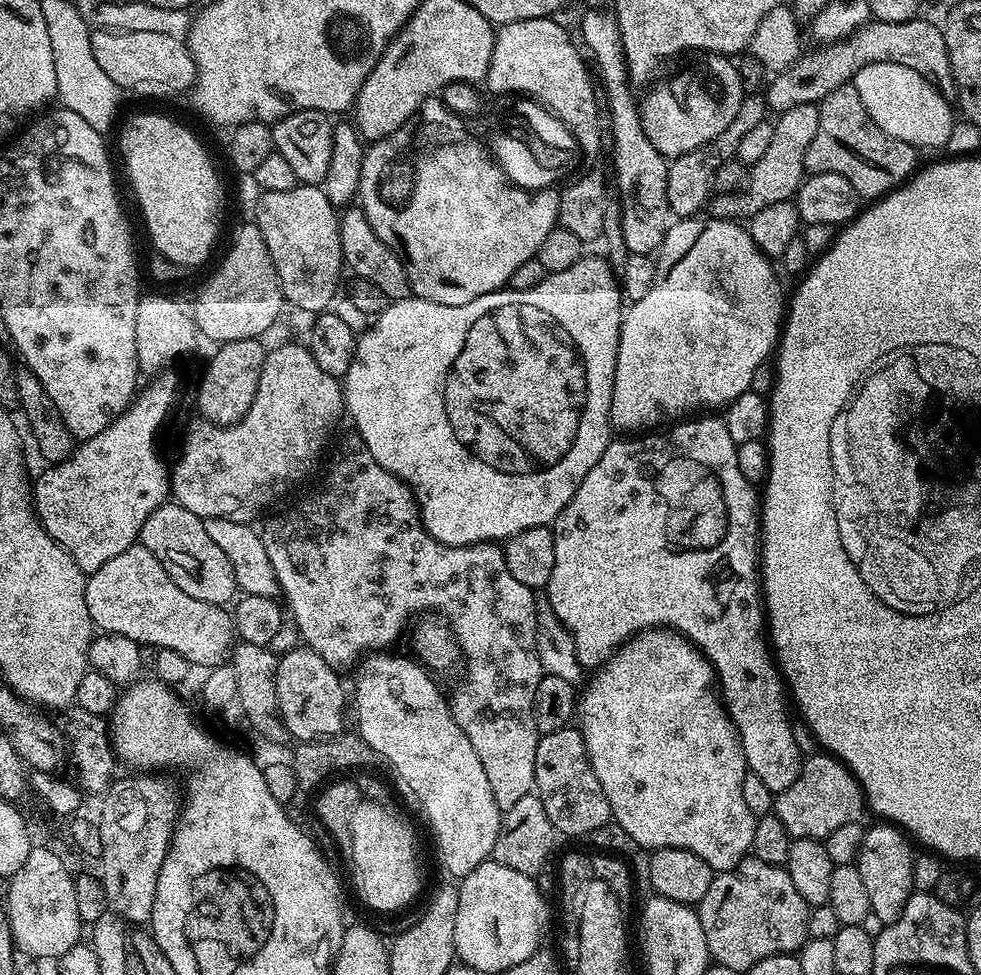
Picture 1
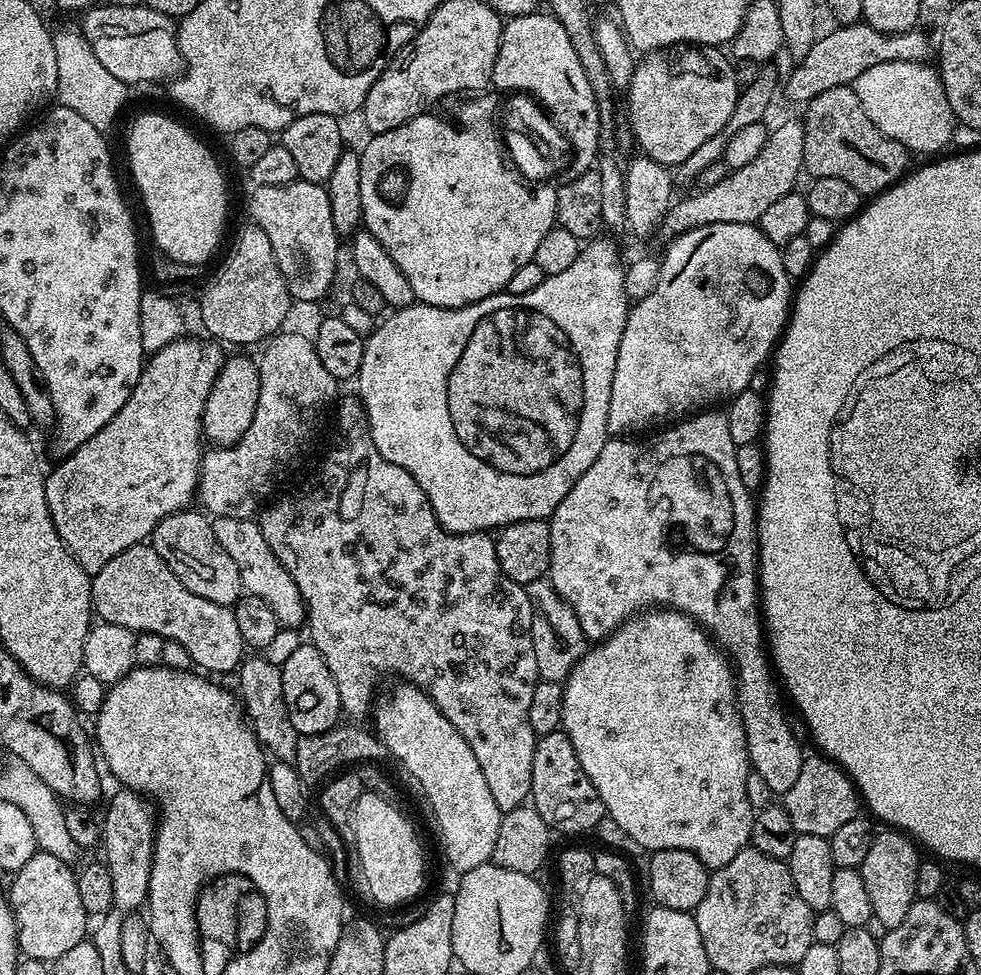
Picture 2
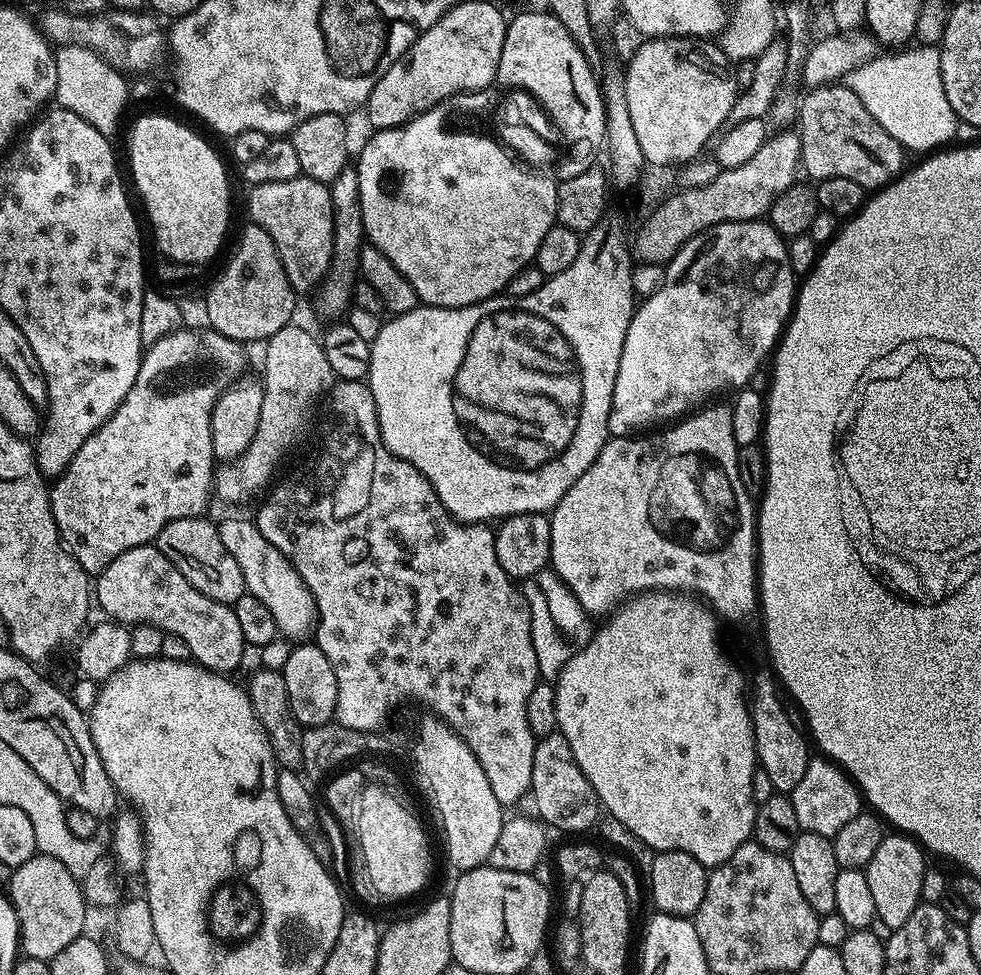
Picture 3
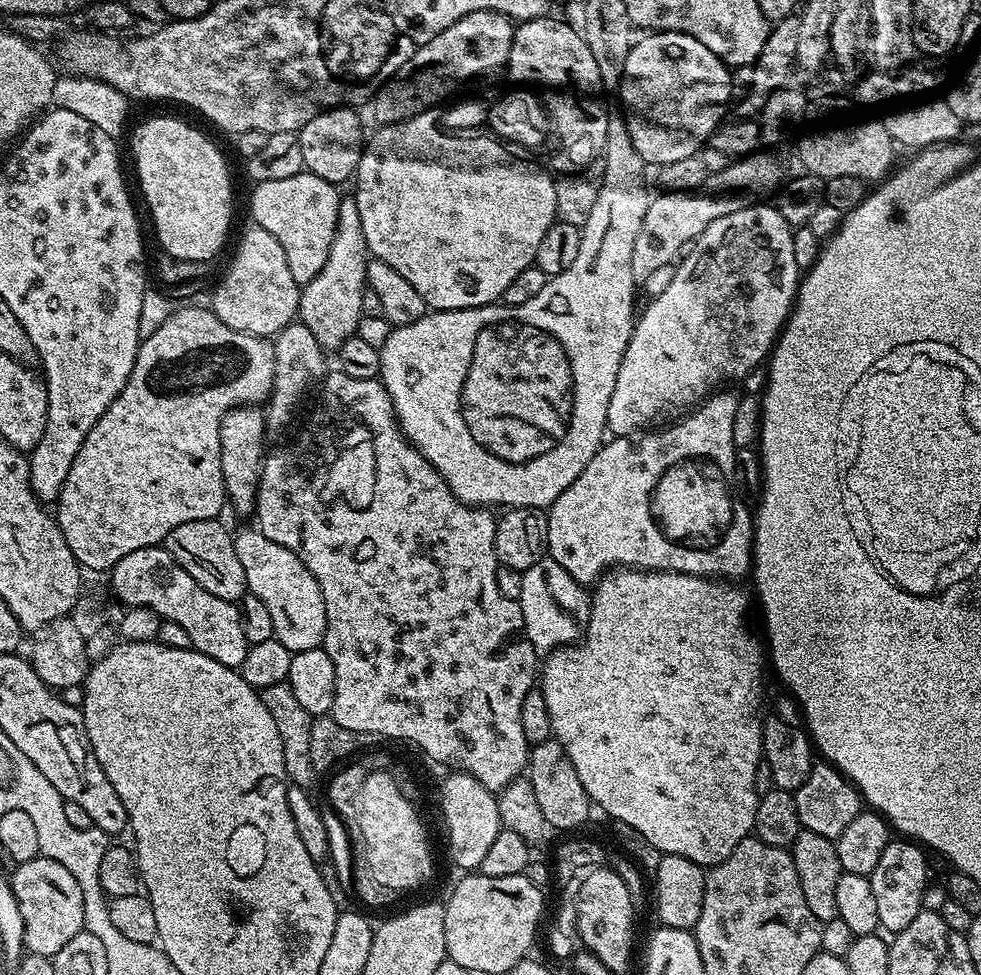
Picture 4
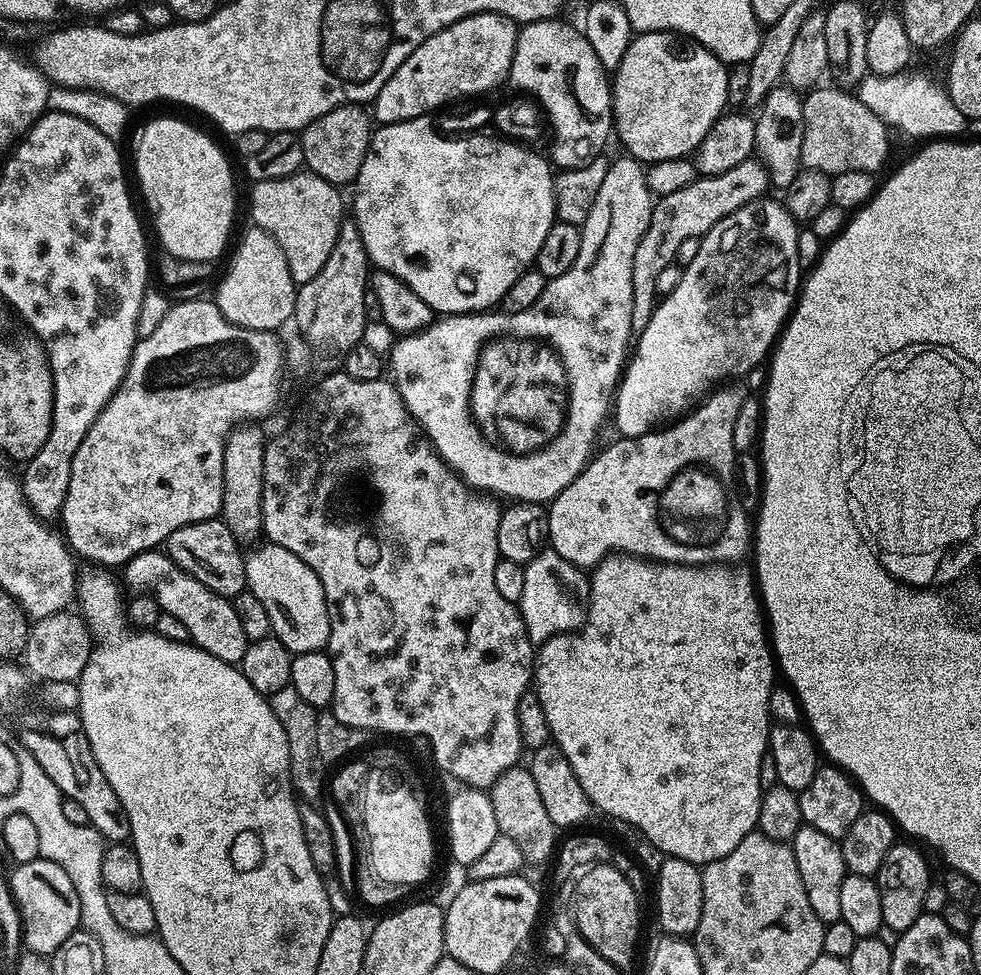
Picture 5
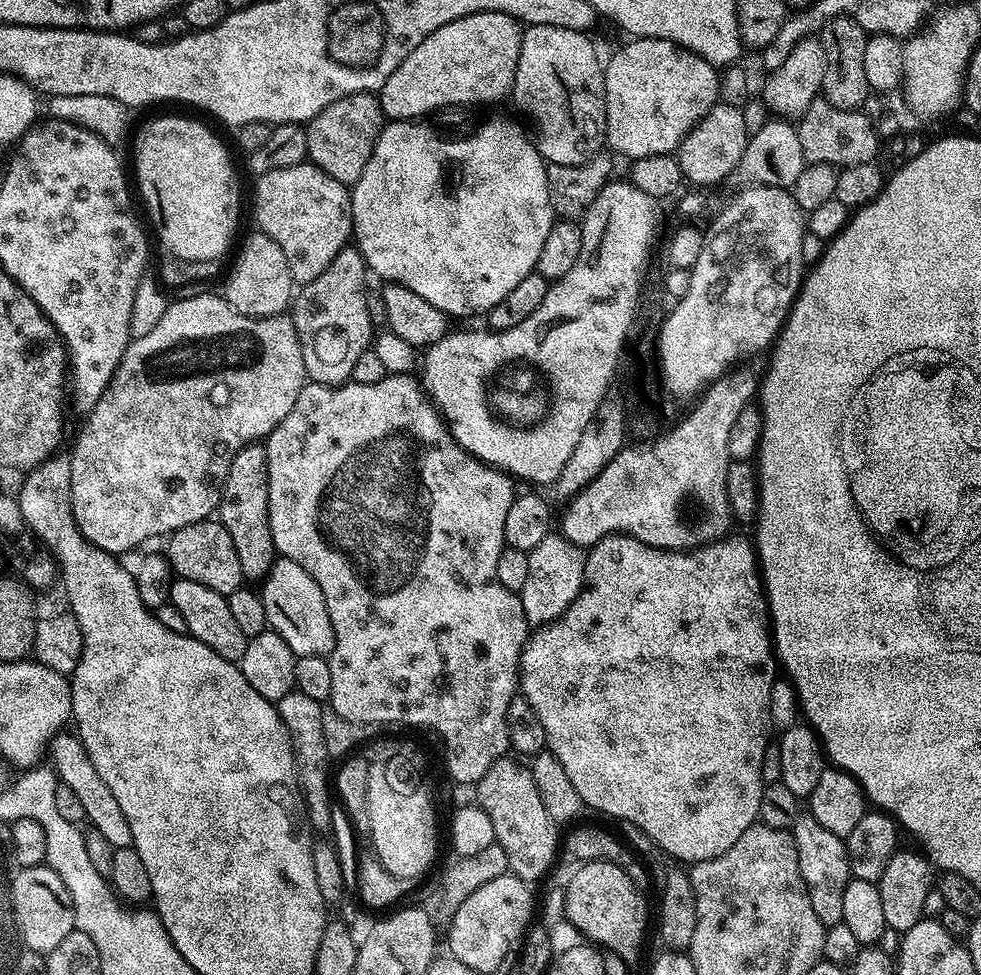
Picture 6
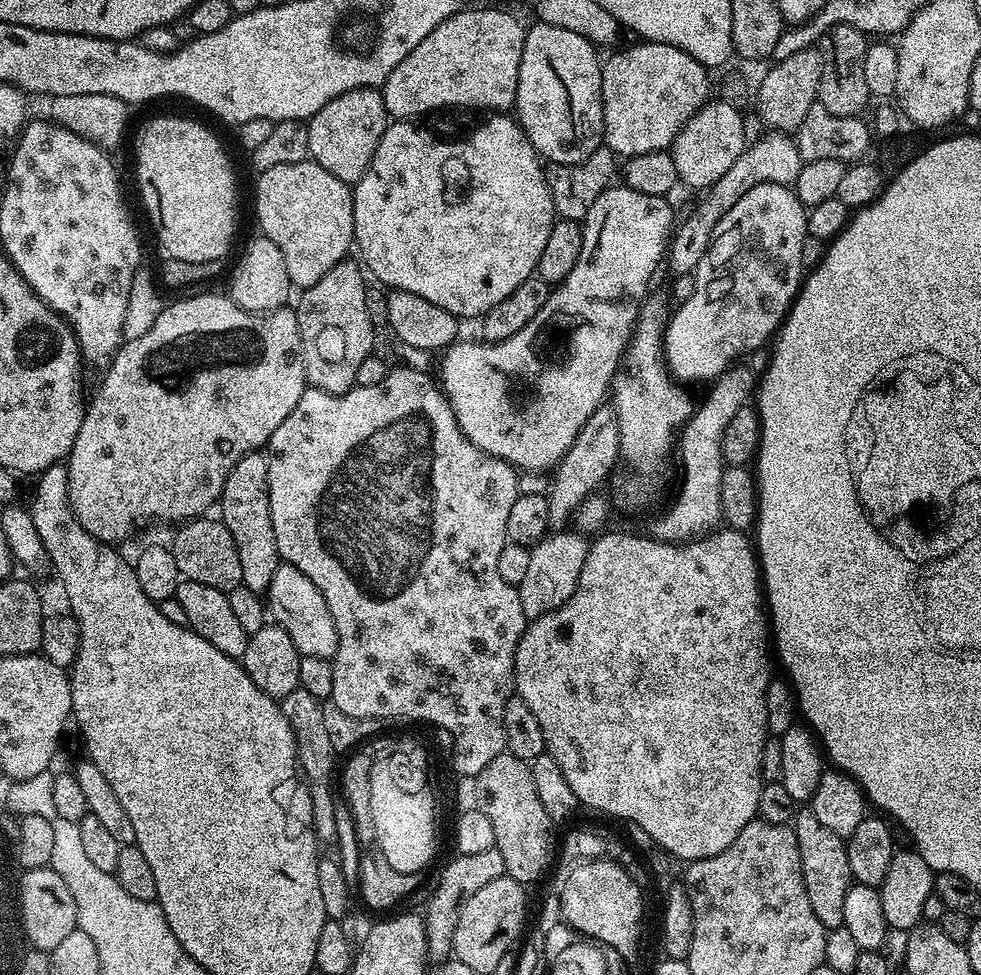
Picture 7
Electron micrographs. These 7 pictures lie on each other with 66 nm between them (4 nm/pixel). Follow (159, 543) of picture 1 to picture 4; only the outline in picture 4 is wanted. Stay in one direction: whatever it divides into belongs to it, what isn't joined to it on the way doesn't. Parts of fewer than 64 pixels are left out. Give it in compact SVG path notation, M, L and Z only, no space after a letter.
M219 519L182 522L182 526L174 526L174 530L170 530L163 547L168 549L174 562L178 562L178 566L182 566L182 570L186 570L194 582L198 582L198 586L210 590L214 598L236 602L248 591L246 570L242 570L242 562L238 562L238 550L234 550L232 541L233 533L220 523Z

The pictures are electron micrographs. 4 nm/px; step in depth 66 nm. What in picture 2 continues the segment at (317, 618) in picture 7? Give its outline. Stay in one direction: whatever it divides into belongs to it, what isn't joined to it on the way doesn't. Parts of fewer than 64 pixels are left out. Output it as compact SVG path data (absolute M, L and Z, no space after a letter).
M218 516L212 520L212 525L218 543L226 549L226 554L230 554L230 558L234 558L234 566L238 566L241 589L249 596L262 598L262 602L266 602L266 606L274 610L274 618L278 618L281 629L299 629L306 620L304 599L298 586L294 586L294 578L290 578L286 566L278 562L278 554L270 550L270 542L266 542L259 523L252 518L243 520Z

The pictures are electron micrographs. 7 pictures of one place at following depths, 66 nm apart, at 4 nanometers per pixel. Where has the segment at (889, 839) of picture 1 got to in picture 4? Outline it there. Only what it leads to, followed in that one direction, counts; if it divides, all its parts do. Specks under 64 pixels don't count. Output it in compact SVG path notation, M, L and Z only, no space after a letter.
M896 839L886 846L886 850L882 850L882 858L878 858L878 866L874 866L870 879L878 905L878 922L898 933L918 918L922 910L922 894L928 889L930 877L925 849L911 839Z

